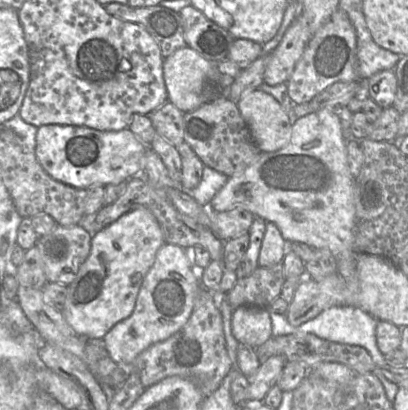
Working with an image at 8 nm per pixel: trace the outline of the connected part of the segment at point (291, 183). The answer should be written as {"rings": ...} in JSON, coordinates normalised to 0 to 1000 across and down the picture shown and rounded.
{"rings":[[[789,266],[735,288],[718,288],[716,324],[706,354],[674,371],[640,373],[632,388],[603,407],[593,420],[564,429],[554,449],[525,476],[515,498],[522,512],[534,517],[556,515],[576,505],[593,505],[613,515],[627,529],[672,544],[703,590],[740,590],[765,605],[804,607],[816,622],[833,612],[865,612],[868,559],[873,551],[870,432],[855,407],[848,351],[850,344],[838,327],[831,283],[819,268]]]}

